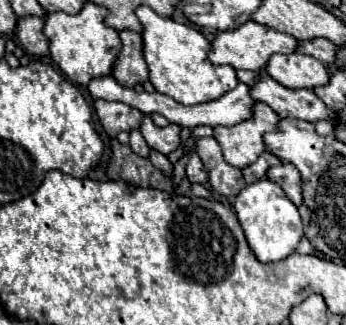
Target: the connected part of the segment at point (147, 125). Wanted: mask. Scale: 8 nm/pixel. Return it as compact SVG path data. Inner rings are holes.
M144 117L140 131L142 131L146 143L148 143L152 149L160 151L162 155L170 155L170 153L176 151L178 145L180 145L180 135L178 135L178 133L180 133L180 125L168 125L168 127L160 129L160 127L156 127L156 125L152 123L150 117Z

